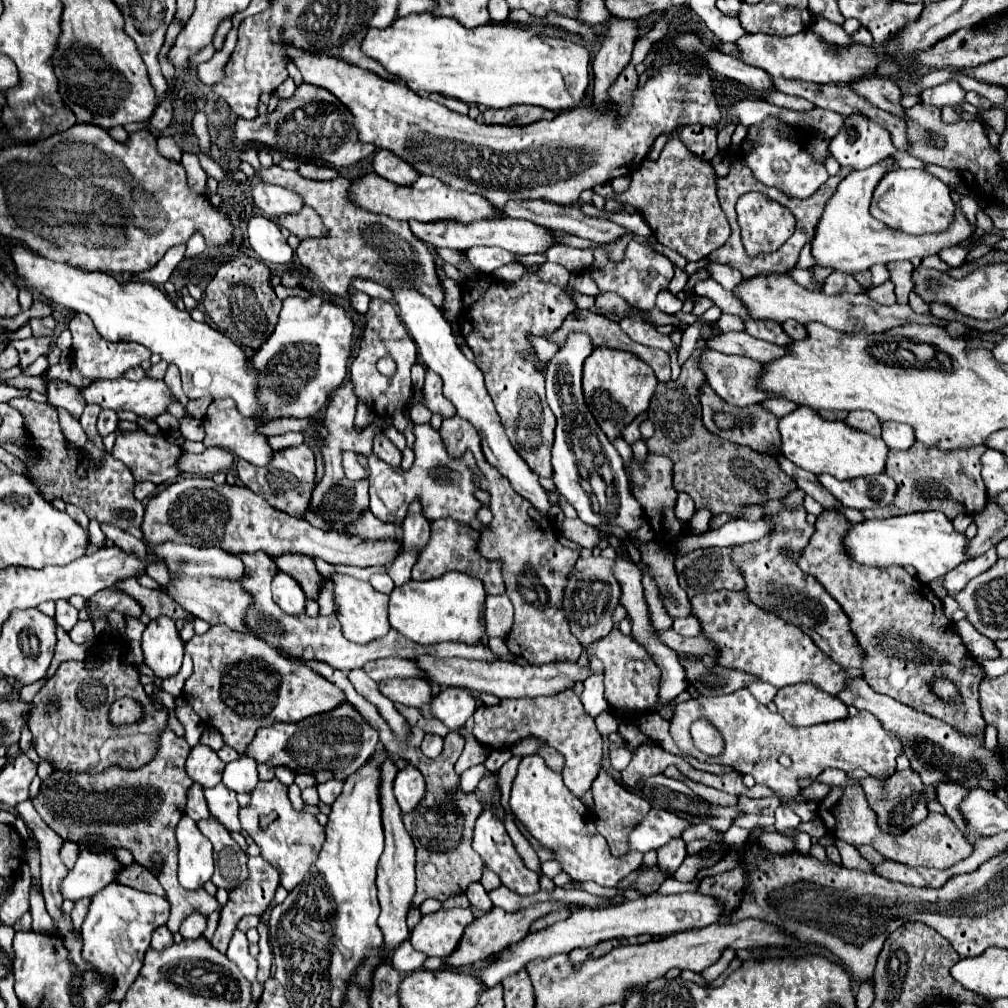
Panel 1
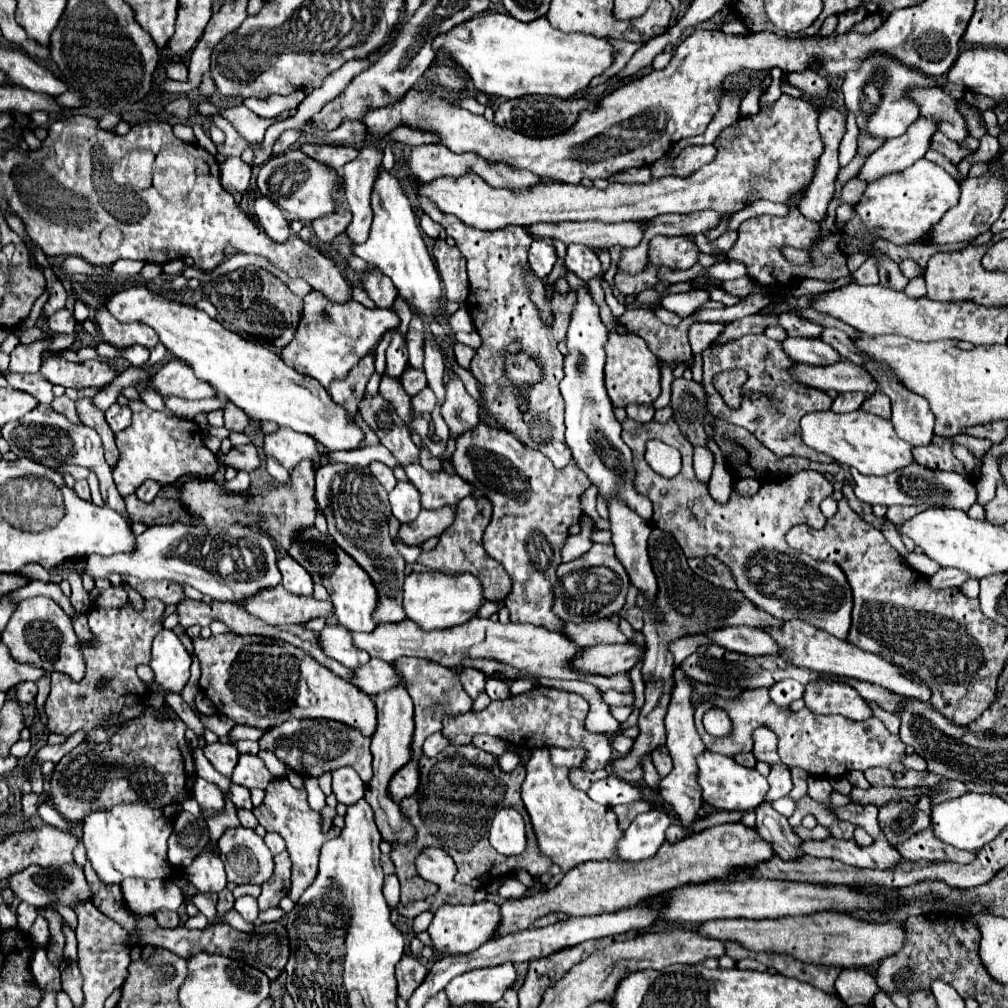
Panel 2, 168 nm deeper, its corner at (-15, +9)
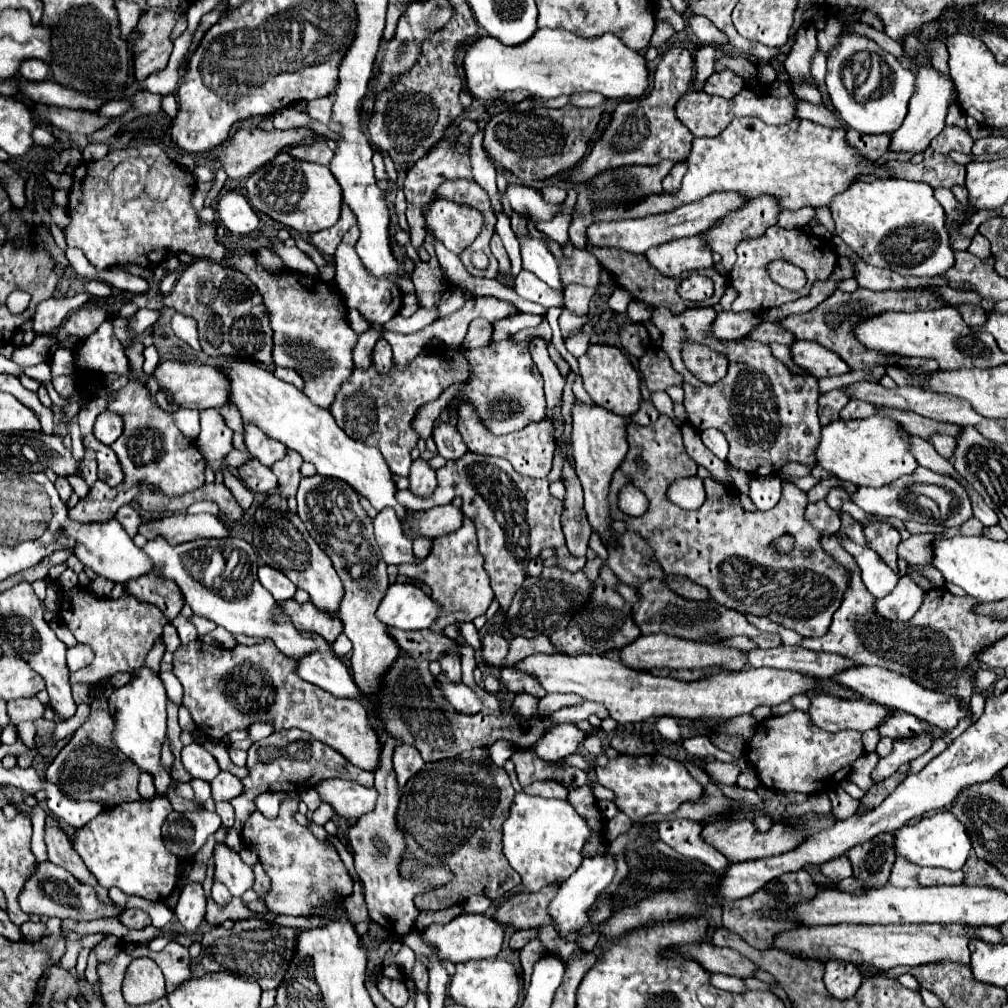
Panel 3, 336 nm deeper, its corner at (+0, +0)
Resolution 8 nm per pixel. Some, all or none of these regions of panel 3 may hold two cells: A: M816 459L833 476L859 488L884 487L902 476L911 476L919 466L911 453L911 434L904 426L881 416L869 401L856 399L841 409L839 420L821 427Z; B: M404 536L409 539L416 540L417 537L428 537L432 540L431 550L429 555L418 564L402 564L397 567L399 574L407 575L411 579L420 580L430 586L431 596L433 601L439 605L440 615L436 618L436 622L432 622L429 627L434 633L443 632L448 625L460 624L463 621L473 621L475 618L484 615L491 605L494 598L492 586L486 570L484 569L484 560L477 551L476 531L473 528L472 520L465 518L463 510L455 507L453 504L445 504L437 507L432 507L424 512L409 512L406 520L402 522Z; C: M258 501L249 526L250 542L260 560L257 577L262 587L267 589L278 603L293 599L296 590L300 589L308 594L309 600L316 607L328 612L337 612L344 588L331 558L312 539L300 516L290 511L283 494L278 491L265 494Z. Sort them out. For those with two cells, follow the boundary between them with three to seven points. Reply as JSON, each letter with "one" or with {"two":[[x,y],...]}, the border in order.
{"A":{"two":[[876,412],[865,418],[839,420]]},"B":{"two":[[464,517],[456,530],[440,534],[433,539]]},"C":{"two":[[260,564],[268,564],[283,572],[297,588]]}}

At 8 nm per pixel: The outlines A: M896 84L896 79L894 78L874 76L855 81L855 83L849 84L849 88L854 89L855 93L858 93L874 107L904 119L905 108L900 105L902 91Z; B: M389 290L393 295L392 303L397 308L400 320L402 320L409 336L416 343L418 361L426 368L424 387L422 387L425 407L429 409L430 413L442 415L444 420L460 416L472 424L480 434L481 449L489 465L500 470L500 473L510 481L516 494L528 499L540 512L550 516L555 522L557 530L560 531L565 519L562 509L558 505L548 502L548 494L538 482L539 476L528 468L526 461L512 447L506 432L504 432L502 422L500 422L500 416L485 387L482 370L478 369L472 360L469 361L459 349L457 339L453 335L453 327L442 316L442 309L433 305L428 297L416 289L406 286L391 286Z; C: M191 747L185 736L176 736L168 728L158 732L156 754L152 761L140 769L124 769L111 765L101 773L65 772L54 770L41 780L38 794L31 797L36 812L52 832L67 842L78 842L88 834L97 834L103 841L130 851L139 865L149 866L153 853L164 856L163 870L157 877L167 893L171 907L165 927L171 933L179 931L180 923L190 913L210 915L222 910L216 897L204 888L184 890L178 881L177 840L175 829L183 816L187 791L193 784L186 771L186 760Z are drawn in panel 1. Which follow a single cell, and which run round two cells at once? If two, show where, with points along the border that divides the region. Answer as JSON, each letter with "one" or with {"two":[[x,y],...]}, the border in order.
{"A":"one","B":{"two":[[426,369],[430,368],[439,377],[442,384],[441,391],[457,415]]},"C":"one"}

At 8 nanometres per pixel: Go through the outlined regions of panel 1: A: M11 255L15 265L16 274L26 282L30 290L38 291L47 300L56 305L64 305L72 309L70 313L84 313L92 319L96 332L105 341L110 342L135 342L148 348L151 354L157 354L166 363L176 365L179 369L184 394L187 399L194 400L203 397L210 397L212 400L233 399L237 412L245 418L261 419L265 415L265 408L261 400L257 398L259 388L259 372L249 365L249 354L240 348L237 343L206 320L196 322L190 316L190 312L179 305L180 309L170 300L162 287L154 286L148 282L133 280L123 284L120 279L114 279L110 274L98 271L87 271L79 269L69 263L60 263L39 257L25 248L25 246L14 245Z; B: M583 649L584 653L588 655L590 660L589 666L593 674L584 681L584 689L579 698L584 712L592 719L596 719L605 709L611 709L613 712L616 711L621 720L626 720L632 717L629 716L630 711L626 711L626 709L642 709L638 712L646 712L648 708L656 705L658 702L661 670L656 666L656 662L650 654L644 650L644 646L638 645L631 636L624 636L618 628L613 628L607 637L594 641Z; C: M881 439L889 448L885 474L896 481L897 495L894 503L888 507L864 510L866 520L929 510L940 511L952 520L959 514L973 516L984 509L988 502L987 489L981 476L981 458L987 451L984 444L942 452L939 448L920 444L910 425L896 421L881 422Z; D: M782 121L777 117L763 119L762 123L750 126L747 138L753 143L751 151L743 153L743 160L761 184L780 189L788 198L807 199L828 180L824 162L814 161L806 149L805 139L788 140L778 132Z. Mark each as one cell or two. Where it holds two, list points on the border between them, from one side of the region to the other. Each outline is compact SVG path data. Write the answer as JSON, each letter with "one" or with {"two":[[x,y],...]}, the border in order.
{"A":"one","B":{"two":[[589,658],[595,656],[603,665],[603,696],[609,708]]},"C":{"two":[[916,442],[905,449],[891,448],[889,450]]},"D":"one"}

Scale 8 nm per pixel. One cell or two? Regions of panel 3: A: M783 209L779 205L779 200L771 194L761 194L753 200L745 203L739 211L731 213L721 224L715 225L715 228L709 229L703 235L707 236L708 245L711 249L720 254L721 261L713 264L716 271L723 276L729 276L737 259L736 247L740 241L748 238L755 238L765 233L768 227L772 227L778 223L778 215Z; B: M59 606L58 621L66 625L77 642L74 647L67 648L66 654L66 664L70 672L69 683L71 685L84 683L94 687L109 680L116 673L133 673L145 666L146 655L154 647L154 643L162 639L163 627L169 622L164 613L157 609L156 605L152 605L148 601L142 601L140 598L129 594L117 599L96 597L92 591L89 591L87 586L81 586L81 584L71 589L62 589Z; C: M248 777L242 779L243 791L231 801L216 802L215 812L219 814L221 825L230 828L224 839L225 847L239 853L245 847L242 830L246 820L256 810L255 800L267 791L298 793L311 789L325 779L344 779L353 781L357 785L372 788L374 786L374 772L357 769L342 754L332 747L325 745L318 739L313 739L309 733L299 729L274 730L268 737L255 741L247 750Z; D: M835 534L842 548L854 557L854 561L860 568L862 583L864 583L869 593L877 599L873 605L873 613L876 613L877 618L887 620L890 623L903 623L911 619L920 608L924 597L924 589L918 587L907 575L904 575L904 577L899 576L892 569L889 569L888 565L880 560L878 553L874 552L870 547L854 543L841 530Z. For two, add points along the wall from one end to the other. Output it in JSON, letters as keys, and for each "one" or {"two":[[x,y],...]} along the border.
{"A":"one","B":{"two":[[77,642],[85,644],[92,651],[93,659],[84,667],[70,672]]},"C":{"two":[[229,801],[234,812],[234,821],[231,828]]},"D":{"two":[[899,576],[893,588],[877,600]]}}

